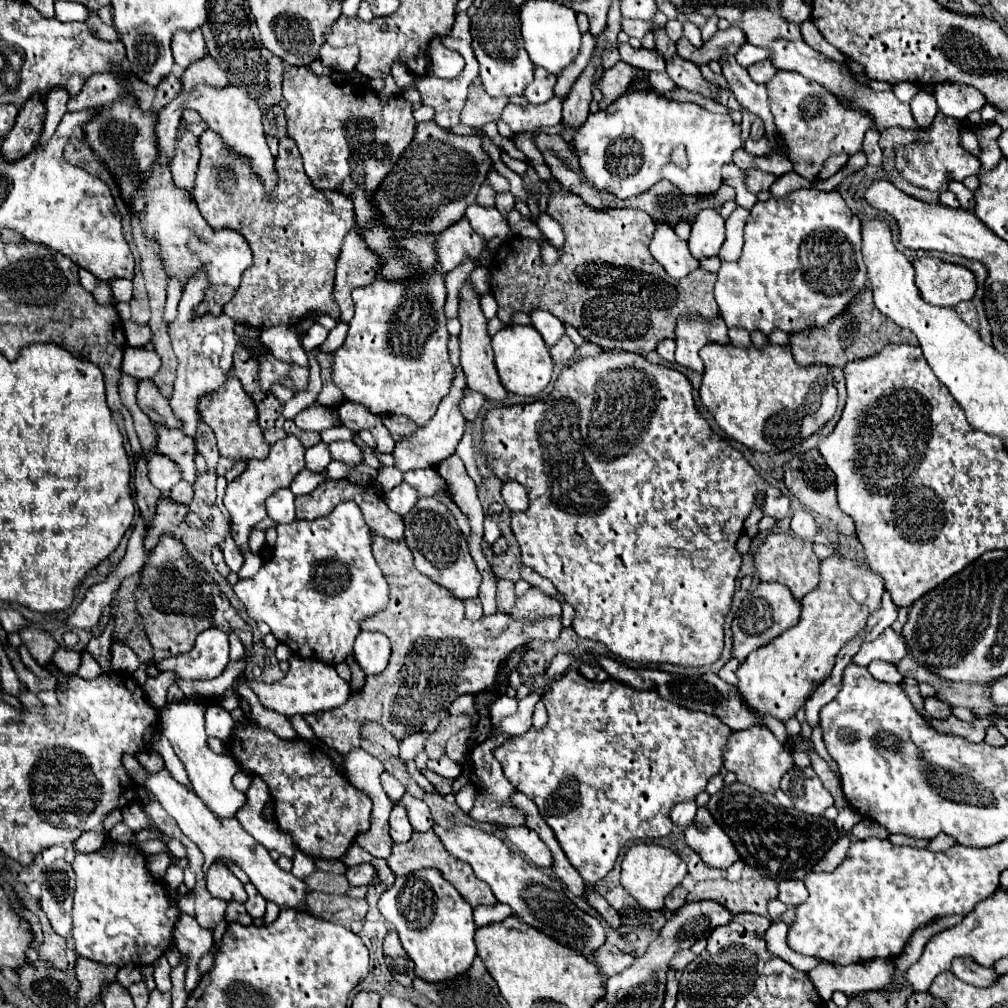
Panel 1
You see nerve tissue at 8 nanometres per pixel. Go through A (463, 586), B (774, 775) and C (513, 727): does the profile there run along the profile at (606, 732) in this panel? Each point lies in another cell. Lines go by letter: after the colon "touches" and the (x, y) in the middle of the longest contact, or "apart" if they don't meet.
A: apart
B: touches (723, 747)
C: touches (522, 733)

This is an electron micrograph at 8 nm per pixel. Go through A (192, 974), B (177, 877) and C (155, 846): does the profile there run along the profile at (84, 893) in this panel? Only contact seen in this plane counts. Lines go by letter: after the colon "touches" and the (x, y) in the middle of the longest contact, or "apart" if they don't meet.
A: touches (174, 929)
B: touches (166, 885)
C: touches (141, 851)

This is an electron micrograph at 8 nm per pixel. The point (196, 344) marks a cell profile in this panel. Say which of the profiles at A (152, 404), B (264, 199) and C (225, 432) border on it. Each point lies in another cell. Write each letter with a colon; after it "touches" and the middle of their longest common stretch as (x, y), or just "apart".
A: touches (175, 413)
B: touches (230, 317)
C: touches (211, 392)

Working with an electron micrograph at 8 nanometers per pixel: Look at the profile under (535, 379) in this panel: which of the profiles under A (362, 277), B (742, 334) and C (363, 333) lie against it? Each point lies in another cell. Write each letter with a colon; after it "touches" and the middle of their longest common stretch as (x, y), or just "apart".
A: apart
B: apart
C: apart

